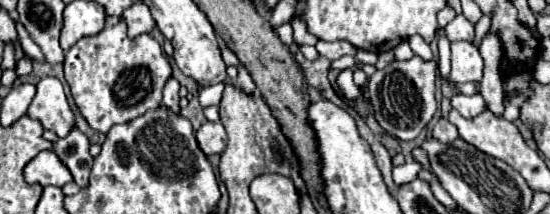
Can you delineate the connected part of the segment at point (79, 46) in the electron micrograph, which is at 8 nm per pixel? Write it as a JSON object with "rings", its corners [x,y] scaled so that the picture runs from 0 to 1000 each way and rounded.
{"rings":[[[224,103],[195,121],[176,168],[147,178],[118,243],[115,308],[144,523],[169,607],[187,626],[195,626],[205,579],[235,570],[267,514],[289,505],[293,430],[311,364],[311,299],[289,196],[271,159],[235,178]]]}

